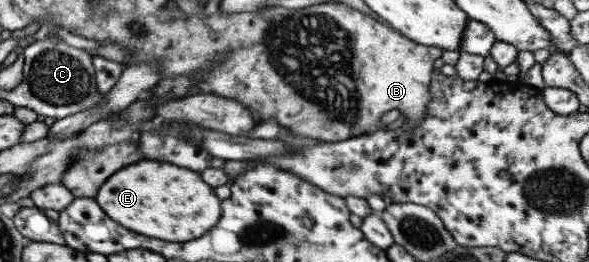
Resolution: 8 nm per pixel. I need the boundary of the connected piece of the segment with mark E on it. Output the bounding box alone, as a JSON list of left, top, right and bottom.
[94,161,222,243]

